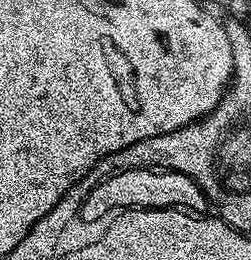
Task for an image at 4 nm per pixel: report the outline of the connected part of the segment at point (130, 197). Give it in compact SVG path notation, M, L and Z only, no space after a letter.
M121 170L89 191L71 230L81 234L85 226L104 227L111 216L123 210L183 210L201 216L210 206L198 179L188 178L174 170Z

